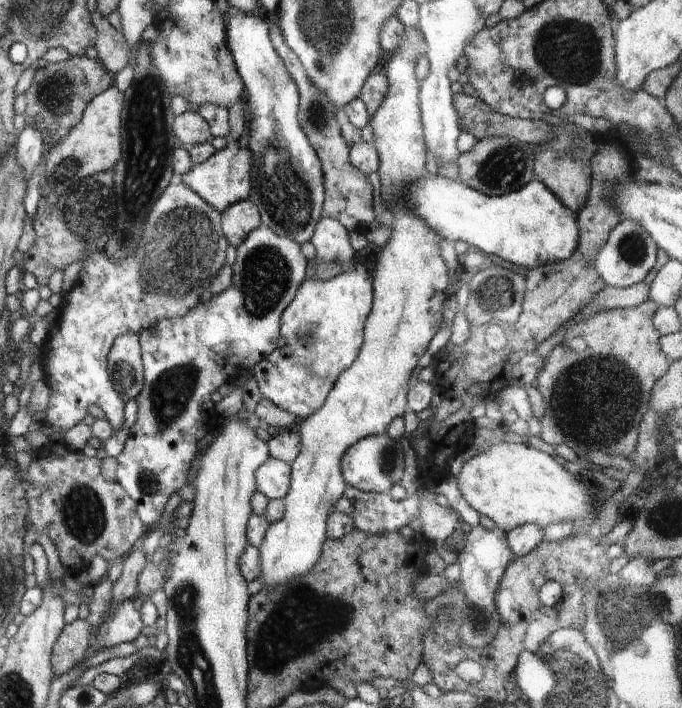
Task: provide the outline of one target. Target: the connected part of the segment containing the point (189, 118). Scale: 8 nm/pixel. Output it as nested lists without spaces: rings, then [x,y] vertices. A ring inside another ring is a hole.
[[[195,109],[176,115],[173,129],[175,136],[185,147],[202,144],[212,139],[210,125]]]

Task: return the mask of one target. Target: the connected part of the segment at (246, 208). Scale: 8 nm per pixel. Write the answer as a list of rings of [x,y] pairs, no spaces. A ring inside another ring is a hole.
[[[242,199],[221,212],[222,230],[229,244],[237,247],[262,224],[259,208],[250,199]]]

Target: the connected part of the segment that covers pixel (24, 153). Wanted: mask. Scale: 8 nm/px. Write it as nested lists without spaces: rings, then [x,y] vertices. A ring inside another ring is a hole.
[[[32,121],[20,132],[16,142],[15,157],[25,172],[25,179],[33,173],[44,154],[45,134]]]

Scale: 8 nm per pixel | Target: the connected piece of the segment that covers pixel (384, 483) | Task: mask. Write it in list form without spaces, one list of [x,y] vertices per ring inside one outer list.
[[[387,434],[361,438],[342,456],[340,470],[347,486],[355,486],[367,493],[386,493],[396,483],[400,483],[404,474],[402,447]]]

